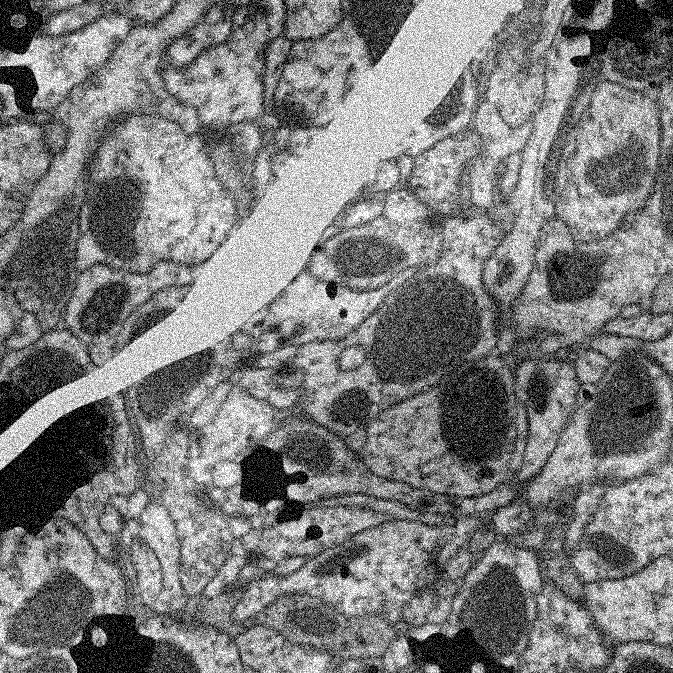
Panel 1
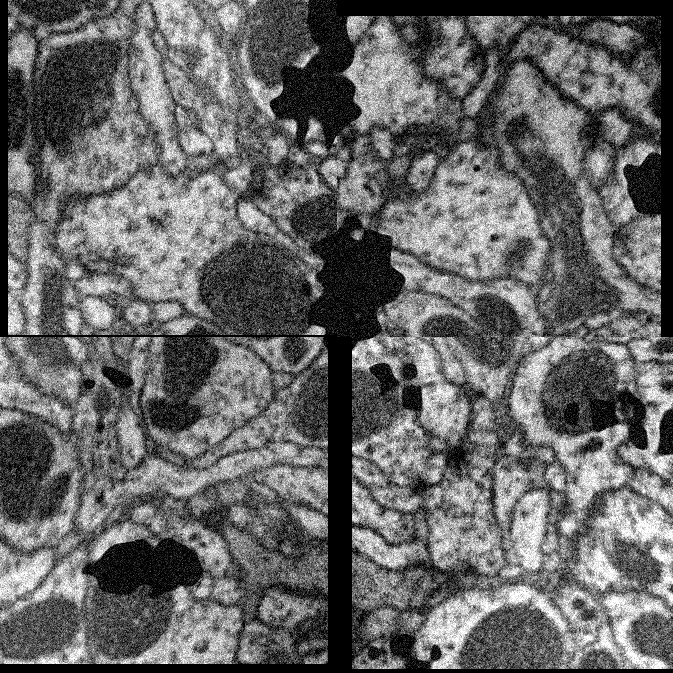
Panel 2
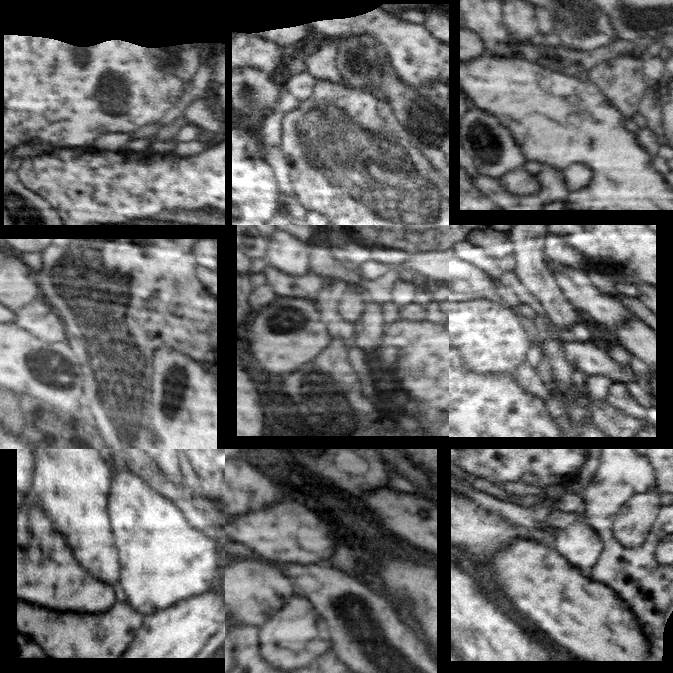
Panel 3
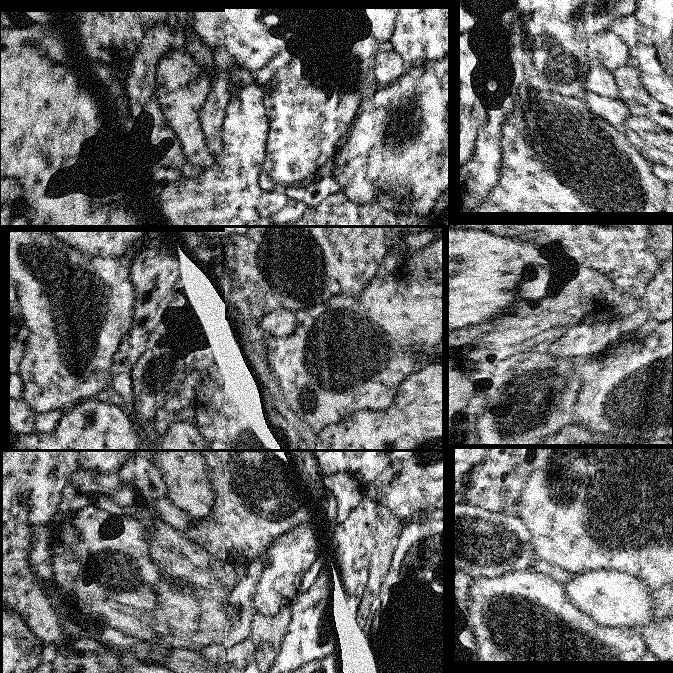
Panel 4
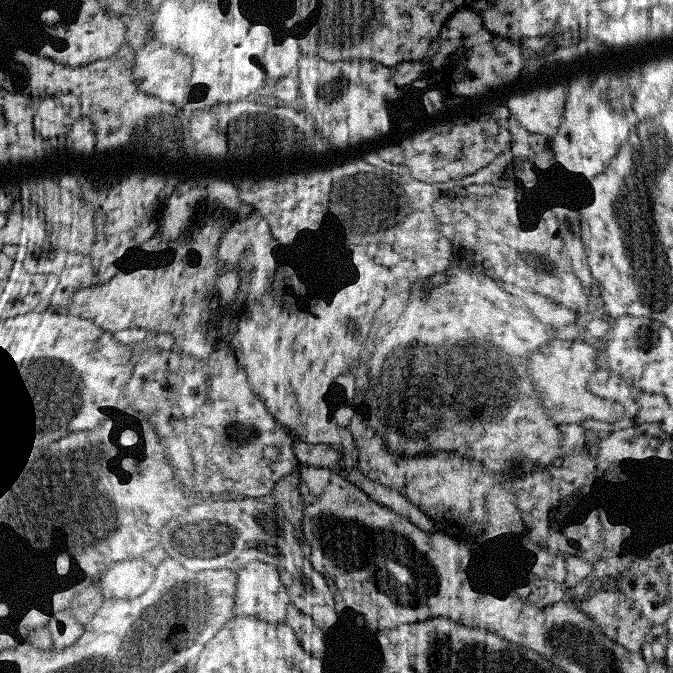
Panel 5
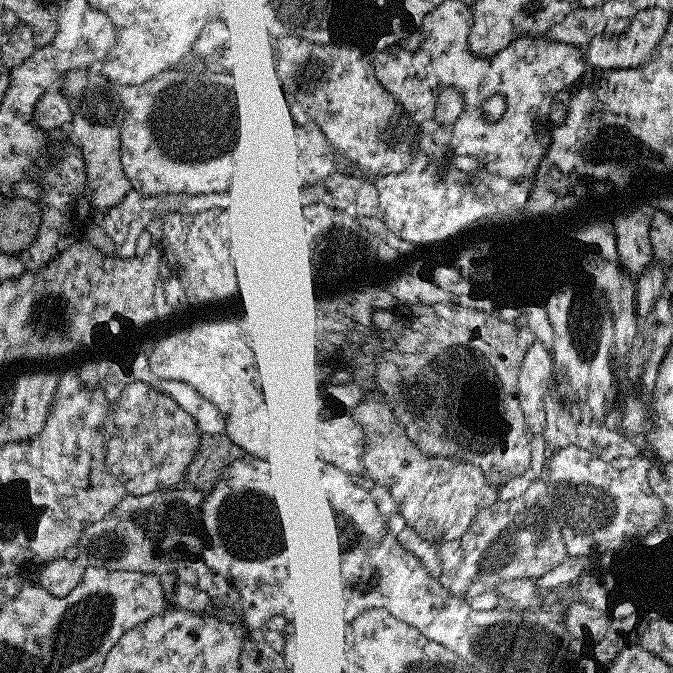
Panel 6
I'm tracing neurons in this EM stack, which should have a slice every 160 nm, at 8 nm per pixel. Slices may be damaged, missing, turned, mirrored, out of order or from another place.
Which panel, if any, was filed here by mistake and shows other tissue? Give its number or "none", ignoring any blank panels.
3

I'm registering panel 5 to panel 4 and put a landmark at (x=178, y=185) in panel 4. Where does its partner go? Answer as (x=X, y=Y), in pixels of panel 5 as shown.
(x=485, y=119)

